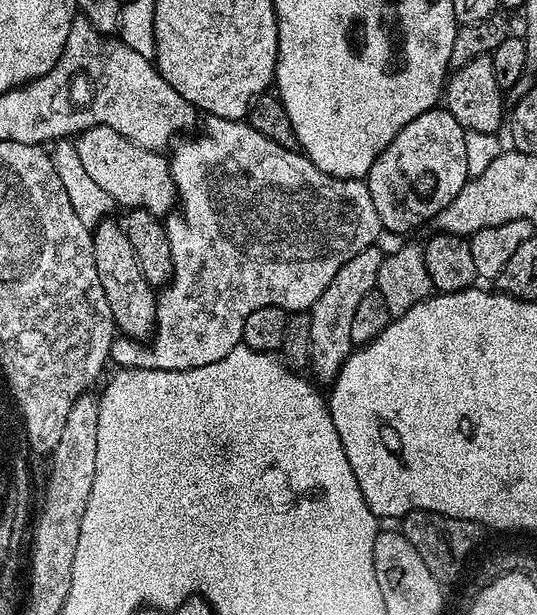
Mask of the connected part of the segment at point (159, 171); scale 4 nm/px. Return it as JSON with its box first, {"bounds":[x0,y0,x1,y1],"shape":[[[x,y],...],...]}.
{"bounds":[74,126,178,216],"shape":[[[92,126],[83,130],[75,135],[74,143],[87,175],[113,198],[117,207],[145,210],[155,216],[173,213],[178,199],[168,158],[163,153],[138,148],[138,144],[126,140],[126,136],[114,132],[109,126]]]}

